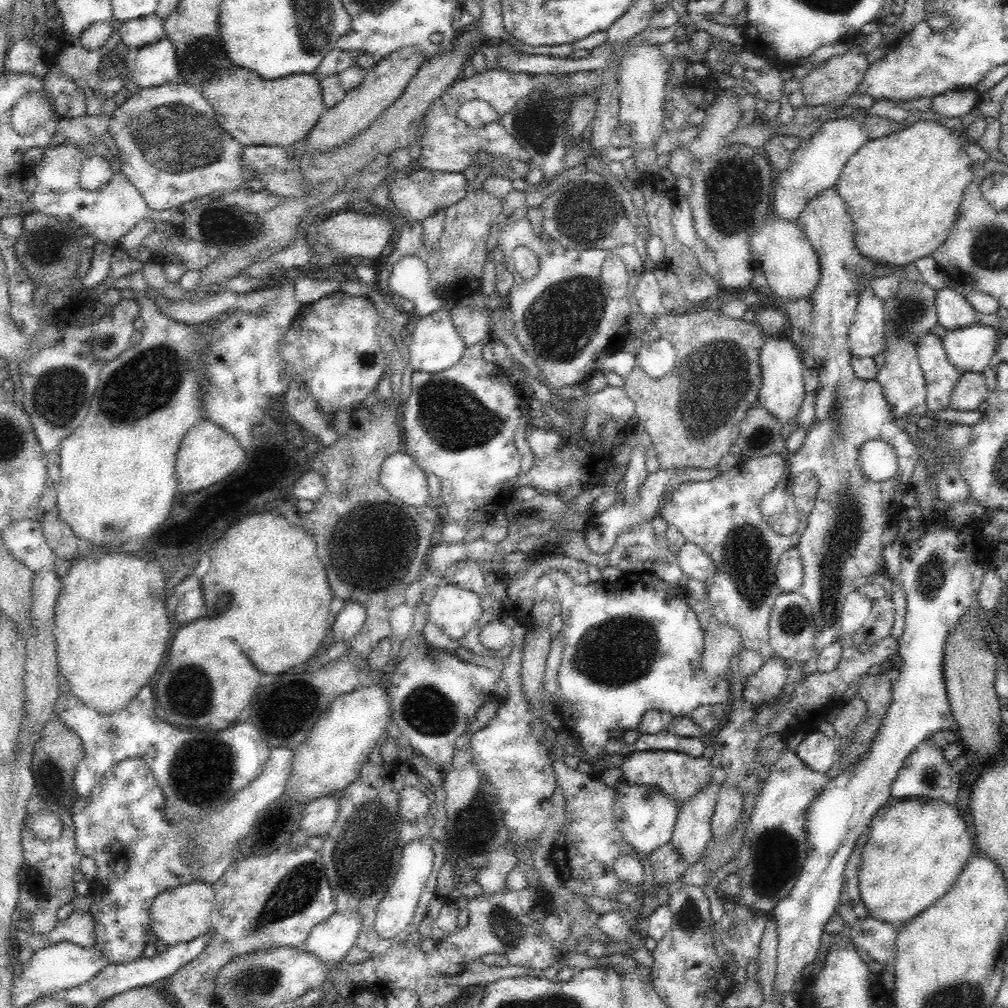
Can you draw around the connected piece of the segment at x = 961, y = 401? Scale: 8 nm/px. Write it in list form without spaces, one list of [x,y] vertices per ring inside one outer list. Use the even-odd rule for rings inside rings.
[[[964,371],[954,387],[950,406],[956,410],[974,410],[987,400],[988,395],[982,372]]]

